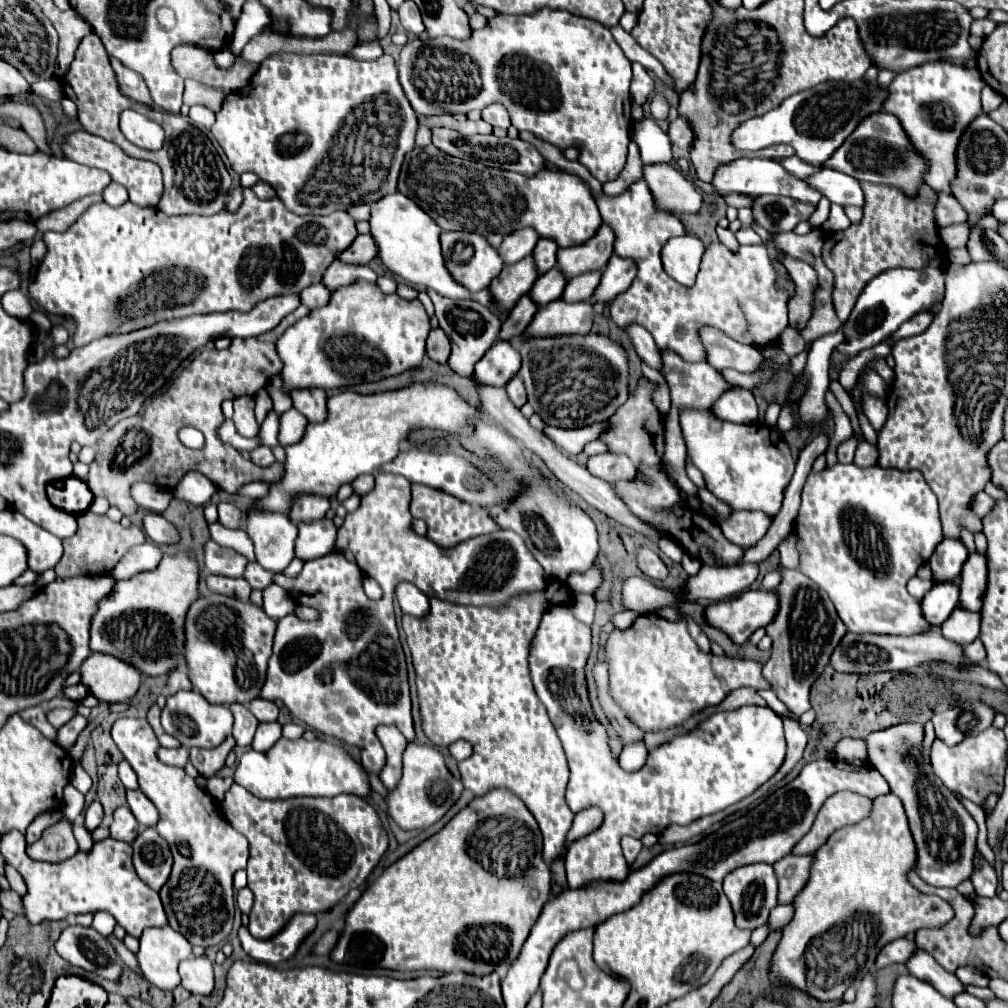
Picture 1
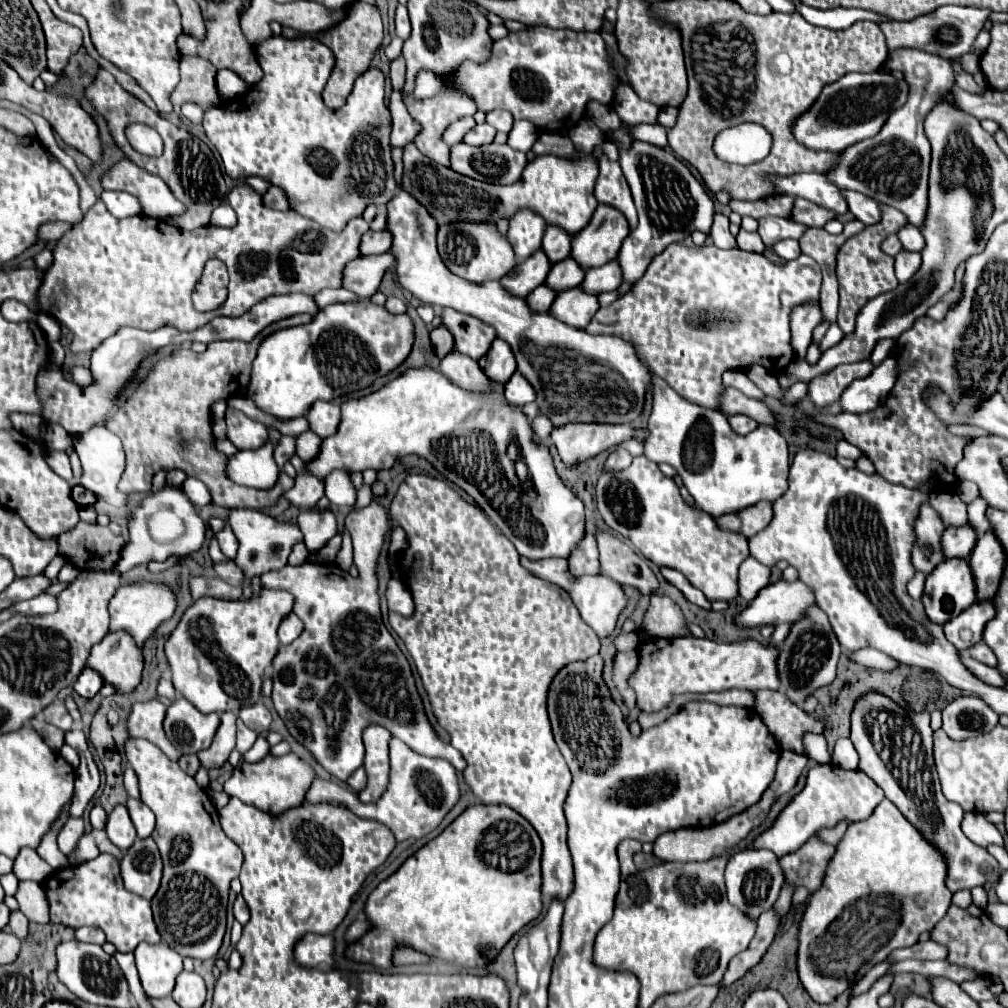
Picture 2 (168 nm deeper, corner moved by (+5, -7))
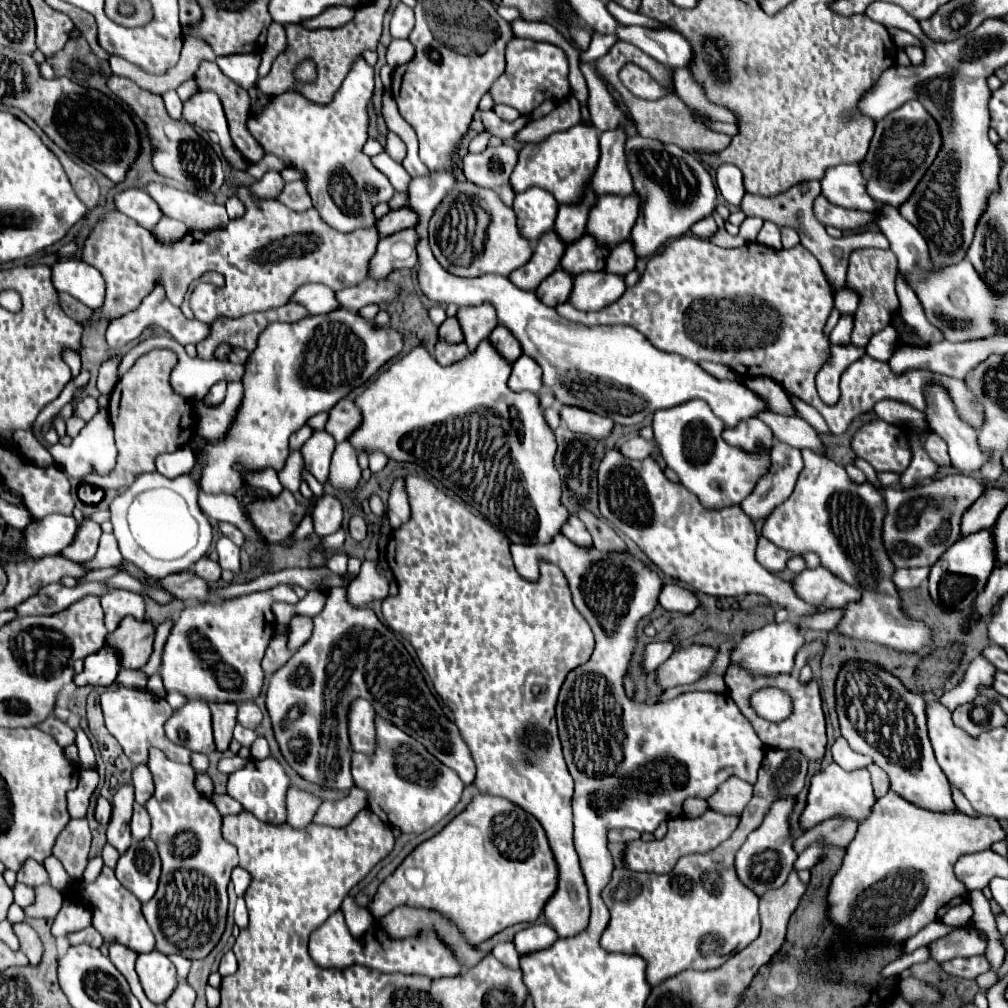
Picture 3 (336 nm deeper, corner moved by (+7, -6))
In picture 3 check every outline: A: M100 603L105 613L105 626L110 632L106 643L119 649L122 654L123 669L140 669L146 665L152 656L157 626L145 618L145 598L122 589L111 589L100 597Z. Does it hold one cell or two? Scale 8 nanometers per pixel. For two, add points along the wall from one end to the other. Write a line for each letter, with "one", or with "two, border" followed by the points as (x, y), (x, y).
A: two, border (145, 618), (138, 619), (127, 615), (110, 633)

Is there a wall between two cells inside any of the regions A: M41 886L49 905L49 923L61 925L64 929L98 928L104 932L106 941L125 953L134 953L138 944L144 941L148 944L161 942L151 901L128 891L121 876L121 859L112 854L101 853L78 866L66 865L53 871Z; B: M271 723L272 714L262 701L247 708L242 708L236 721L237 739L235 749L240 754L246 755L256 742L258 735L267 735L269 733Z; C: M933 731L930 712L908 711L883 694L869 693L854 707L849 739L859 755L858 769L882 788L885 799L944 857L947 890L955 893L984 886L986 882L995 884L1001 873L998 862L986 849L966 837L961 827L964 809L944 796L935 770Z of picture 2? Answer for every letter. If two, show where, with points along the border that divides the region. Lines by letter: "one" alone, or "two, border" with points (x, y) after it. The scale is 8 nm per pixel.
A: one
B: two, border (238, 717), (244, 724), (259, 734)
C: one

